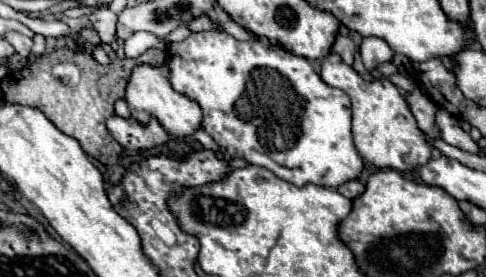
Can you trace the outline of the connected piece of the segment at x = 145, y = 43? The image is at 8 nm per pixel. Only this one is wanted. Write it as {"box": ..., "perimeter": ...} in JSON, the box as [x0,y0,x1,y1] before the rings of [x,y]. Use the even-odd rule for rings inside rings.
{"box":[125,31,169,57],"perimeter":[[[139,31],[139,33],[133,33],[127,41],[125,41],[125,57],[139,57],[143,51],[147,49],[161,49],[161,51],[167,51],[169,49],[169,41],[167,39],[161,39],[153,33],[147,33],[147,31]]]}

